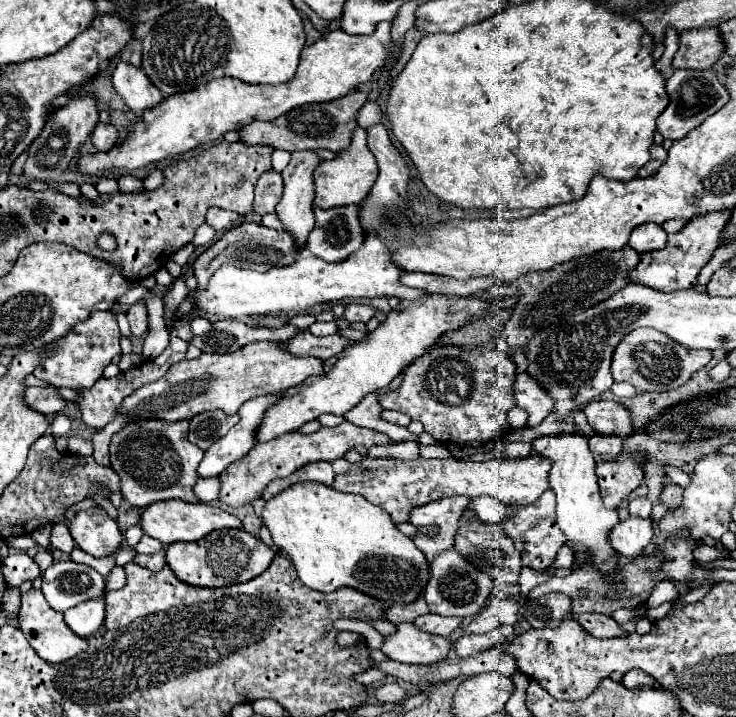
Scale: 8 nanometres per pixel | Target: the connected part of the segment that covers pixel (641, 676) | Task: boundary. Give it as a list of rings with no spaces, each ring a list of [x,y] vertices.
[[[629,670],[623,676],[623,684],[627,688],[643,688],[643,686],[655,686],[655,680],[653,680],[653,676],[649,676],[643,670]]]

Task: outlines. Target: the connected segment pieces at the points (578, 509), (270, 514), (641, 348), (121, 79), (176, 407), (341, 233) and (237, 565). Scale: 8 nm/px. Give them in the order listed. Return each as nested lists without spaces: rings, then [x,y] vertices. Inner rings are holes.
[[[557,434],[557,436],[539,436],[531,442],[533,450],[553,462],[549,472],[551,490],[557,494],[557,524],[561,532],[567,536],[567,544],[571,550],[585,548],[589,552],[589,564],[593,564],[605,580],[617,580],[617,552],[609,544],[609,532],[619,522],[617,510],[609,510],[603,506],[597,476],[595,476],[595,460],[587,446],[587,438],[577,434]]]
[[[299,482],[275,494],[273,500],[269,498],[263,506],[261,518],[269,528],[273,542],[295,564],[301,582],[313,590],[333,592],[335,588],[351,586],[379,598],[381,602],[387,602],[385,606],[391,606],[395,602],[413,602],[429,580],[429,564],[425,554],[409,536],[399,532],[383,508],[371,504],[359,494],[345,494],[321,482]]]
[[[637,328],[629,332],[615,348],[611,370],[615,382],[629,382],[643,392],[665,392],[683,386],[691,378],[691,374],[707,366],[711,358],[713,352],[709,350],[691,350],[669,340],[669,336],[665,336],[663,332],[657,332],[653,328]]]
[[[121,60],[113,70],[113,86],[123,96],[127,106],[135,116],[141,116],[145,108],[153,108],[165,96],[151,84],[141,66],[133,66],[127,60]]]
[[[251,342],[247,346],[243,346],[241,350],[233,352],[233,354],[201,354],[195,360],[183,360],[177,362],[169,368],[169,372],[159,378],[157,382],[145,384],[143,388],[139,388],[139,392],[131,394],[123,406],[121,412],[117,414],[117,420],[113,420],[111,424],[107,424],[103,430],[93,434],[93,458],[97,464],[101,466],[109,466],[109,440],[115,432],[119,432],[129,420],[137,420],[137,418],[163,418],[169,422],[177,422],[177,420],[191,420],[195,414],[205,412],[205,410],[223,410],[227,414],[235,414],[247,400],[255,398],[255,396],[267,396],[267,394],[281,394],[293,386],[303,384],[309,376],[323,376],[323,362],[319,358],[313,356],[295,356],[291,354],[285,344],[281,342]]]
[[[359,206],[315,210],[315,228],[309,234],[305,248],[327,262],[345,260],[345,256],[363,244],[363,228],[357,212]]]
[[[221,530],[211,532],[205,540],[197,544],[169,544],[167,546],[167,564],[179,576],[179,580],[187,582],[189,586],[201,588],[223,588],[231,584],[249,582],[251,578],[259,576],[269,568],[273,562],[275,552],[265,546],[259,538],[247,534],[245,530]]]

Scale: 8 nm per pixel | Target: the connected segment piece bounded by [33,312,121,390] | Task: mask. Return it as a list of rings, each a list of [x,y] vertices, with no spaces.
[[[93,312],[89,320],[83,320],[77,324],[77,328],[73,328],[73,332],[69,332],[69,336],[61,338],[61,348],[57,348],[55,356],[45,360],[45,364],[41,364],[41,368],[37,368],[33,374],[55,388],[91,388],[101,378],[103,368],[113,360],[113,356],[121,354],[119,340],[121,332],[115,316],[111,312]]]

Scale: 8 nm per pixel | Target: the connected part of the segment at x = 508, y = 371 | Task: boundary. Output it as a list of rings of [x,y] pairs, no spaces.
[[[437,346],[427,354],[417,358],[405,372],[403,384],[399,390],[381,396],[381,406],[407,414],[411,420],[417,420],[425,430],[443,444],[467,444],[473,440],[495,442],[511,432],[507,422],[507,412],[515,406],[513,398],[515,382],[515,364],[507,354],[495,348],[459,348],[459,346]]]

